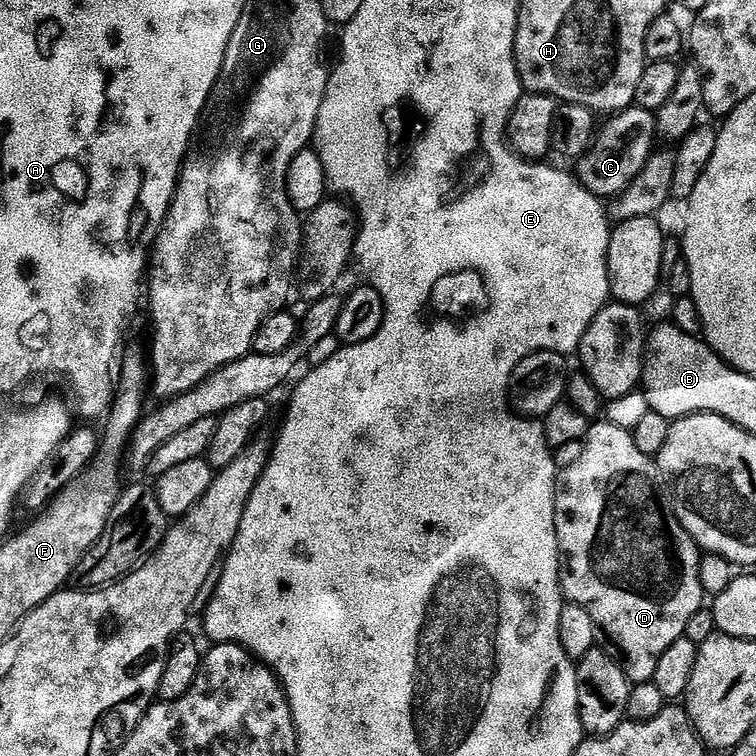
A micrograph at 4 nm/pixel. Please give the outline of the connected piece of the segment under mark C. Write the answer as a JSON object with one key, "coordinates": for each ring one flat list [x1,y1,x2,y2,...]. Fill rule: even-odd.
{"coordinates":[[630,107,615,113,608,125,601,127,592,148,578,161,578,179,594,195,601,198,616,198,627,190,646,166,657,147,656,117,645,108]]}

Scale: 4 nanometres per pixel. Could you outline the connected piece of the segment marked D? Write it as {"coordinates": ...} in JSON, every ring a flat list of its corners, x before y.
{"coordinates":[[607,422,593,423,589,427,588,435,583,441,580,450,580,457,565,472,563,469,558,476,556,537,558,538,558,546,562,557,560,587,565,601,590,610,590,618,594,618,597,629,603,635,605,632,616,643,617,649,615,648,615,651,624,665,624,673,628,675,628,679,633,684,647,684,651,681,654,670,658,670,658,658,662,658,662,654,666,654,666,650,670,650,670,646,674,646,674,642,678,642,678,638,684,635,686,622,690,622,690,618,694,618,694,614,698,614,698,610,705,607,706,593,700,581,702,552,696,541,692,539,691,534,680,525,680,519,676,517,675,511,670,507,666,496,666,501,664,501,664,496,660,493,662,477,655,459,642,454,642,450,638,450,638,446,634,446,634,438,631,432,622,430,622,426,614,426]]}

